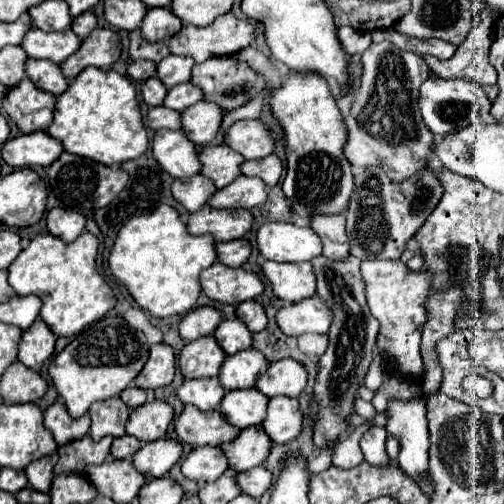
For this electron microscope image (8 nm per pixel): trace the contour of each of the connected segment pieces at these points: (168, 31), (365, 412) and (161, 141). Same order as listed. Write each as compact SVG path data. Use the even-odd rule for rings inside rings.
M151 8L141 22L141 34L149 42L159 42L175 36L181 26L181 20L171 12L171 8Z
M359 398L355 399L354 408L355 412L364 419L371 419L377 415L371 402L366 402Z
M157 130L153 138L153 156L173 178L189 178L201 172L197 146L189 144L181 130Z

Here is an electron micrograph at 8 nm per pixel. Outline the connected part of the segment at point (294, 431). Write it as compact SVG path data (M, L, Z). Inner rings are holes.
M271 398L263 428L275 444L289 444L291 440L295 440L303 430L303 412L297 398Z

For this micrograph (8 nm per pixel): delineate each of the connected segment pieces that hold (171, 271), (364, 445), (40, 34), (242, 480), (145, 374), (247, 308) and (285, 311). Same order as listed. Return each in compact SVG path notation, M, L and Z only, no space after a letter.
M161 204L151 214L131 218L119 230L109 256L113 276L127 286L143 310L149 310L157 318L191 312L201 294L199 274L215 262L217 250L213 236L189 234L179 212L167 204Z
M373 426L365 436L361 438L361 450L365 454L365 462L373 464L375 468L389 468L393 460L387 456L385 450L385 440L387 440L387 430Z
M31 28L21 46L29 58L45 58L55 64L63 64L73 52L77 52L77 48L81 48L81 38L77 38L73 30L47 34L39 28Z
M257 466L237 474L237 482L245 494L253 498L261 498L273 486L273 474L265 466Z
M153 344L143 372L135 378L137 388L161 388L171 384L175 376L175 352L167 344Z
M255 300L241 302L237 306L237 318L243 320L251 332L261 332L267 326L267 314L263 306L257 304Z
M321 296L301 300L293 306L283 306L277 312L277 324L287 336L301 336L307 332L327 334L333 322L333 314L325 306Z

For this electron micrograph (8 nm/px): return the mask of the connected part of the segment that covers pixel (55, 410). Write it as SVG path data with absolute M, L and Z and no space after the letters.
M55 402L45 410L45 428L53 434L53 438L59 446L65 446L65 444L85 436L89 432L89 426L91 426L89 414L85 414L81 418L71 418L67 414L67 408L61 402Z

